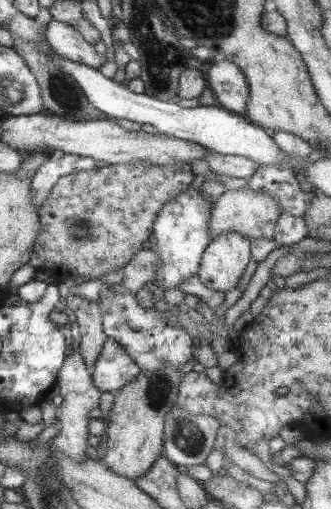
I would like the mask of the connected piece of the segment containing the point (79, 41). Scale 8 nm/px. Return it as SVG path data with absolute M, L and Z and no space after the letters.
M52 19L45 27L49 45L61 57L95 69L99 69L105 63L105 55L97 53L95 47L85 41L85 38L73 26Z

